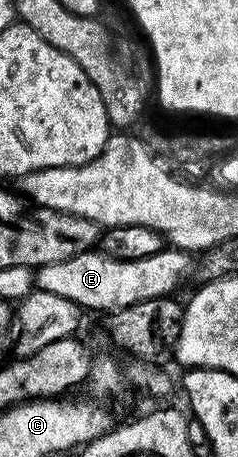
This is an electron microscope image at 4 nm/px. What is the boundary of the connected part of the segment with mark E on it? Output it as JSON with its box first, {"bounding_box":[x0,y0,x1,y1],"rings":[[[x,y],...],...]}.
{"bounding_box":[37,247,193,311],"rings":[[[174,247],[164,248],[162,253],[149,255],[145,259],[133,259],[132,261],[118,261],[112,257],[106,257],[101,251],[90,251],[69,258],[67,261],[41,266],[37,269],[37,285],[40,290],[53,295],[63,296],[67,300],[75,301],[84,310],[107,309],[114,311],[124,309],[130,305],[136,305],[142,301],[148,301],[154,297],[166,297],[174,294],[175,288],[187,277],[187,272],[192,272],[193,257],[187,251],[180,251]]]}

